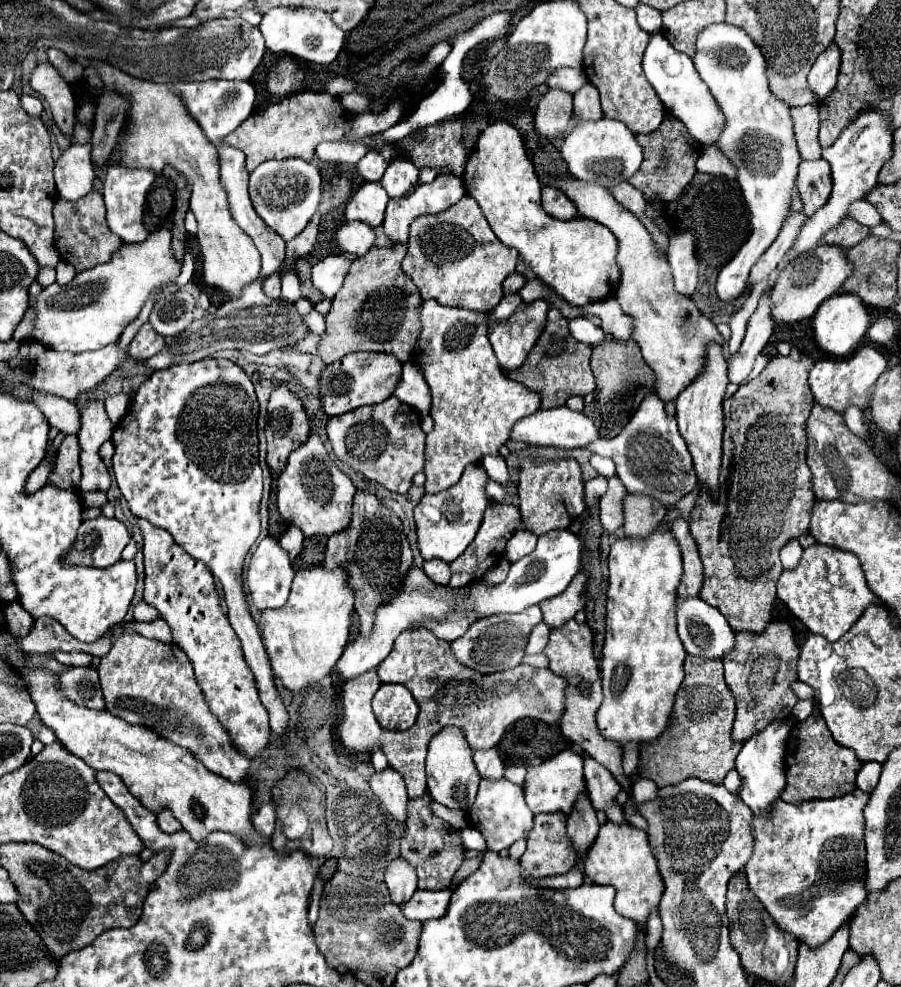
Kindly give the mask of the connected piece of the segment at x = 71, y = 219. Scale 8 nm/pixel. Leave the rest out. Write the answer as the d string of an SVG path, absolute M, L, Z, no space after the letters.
M96 191L87 194L87 197L81 197L75 203L57 199L53 207L53 217L55 217L55 247L61 259L69 261L77 271L91 269L91 265L97 263L107 263L111 255L117 253L119 247L123 245L123 241L107 227L103 196Z

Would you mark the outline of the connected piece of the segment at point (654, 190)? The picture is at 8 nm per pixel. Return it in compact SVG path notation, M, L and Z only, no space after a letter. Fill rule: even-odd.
M667 115L655 133L637 135L637 143L643 149L643 165L629 179L629 183L635 189L639 189L649 203L655 201L655 199L659 199L659 201L675 201L675 197L679 197L683 187L695 175L695 161L699 157L701 143L697 143L687 133L683 123L679 119L675 119L673 115ZM663 165L667 165L667 169Z

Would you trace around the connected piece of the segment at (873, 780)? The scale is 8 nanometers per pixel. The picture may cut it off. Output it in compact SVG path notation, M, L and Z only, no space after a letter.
M869 761L861 767L861 771L857 773L857 787L861 791L871 793L879 781L879 773L881 773L881 765L875 761Z

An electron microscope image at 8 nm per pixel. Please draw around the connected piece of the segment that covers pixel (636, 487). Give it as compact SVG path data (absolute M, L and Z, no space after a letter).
M657 395L647 397L647 401L643 401L635 417L615 439L595 441L595 445L589 445L589 449L615 461L617 477L629 493L645 493L649 497L655 497L665 507L677 505L687 493L697 487L697 473L693 469L687 445L679 435L677 421L675 417L669 417L665 413L663 401L659 401Z

